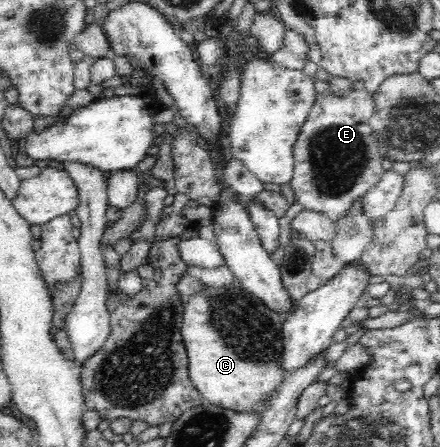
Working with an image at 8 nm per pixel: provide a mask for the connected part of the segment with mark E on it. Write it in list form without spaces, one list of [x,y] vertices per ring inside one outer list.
[[[352,89],[344,95],[330,93],[315,96],[308,118],[300,127],[293,146],[294,166],[290,186],[302,208],[322,213],[326,218],[338,222],[348,214],[354,202],[360,200],[368,190],[372,190],[380,182],[385,171],[382,168],[384,160],[377,142],[373,139],[370,126],[370,118],[374,111],[374,96],[365,89]]]

